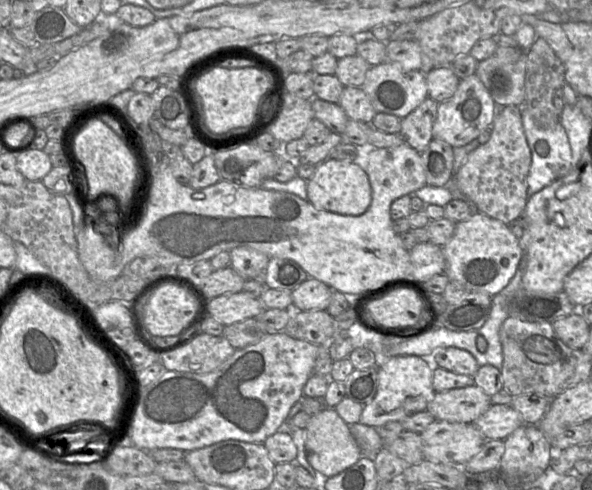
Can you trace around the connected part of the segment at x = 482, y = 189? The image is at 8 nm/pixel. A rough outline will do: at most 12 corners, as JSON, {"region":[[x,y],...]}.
{"region":[[520,106],[498,107],[489,140],[455,183],[509,224],[525,210],[532,159]]}

